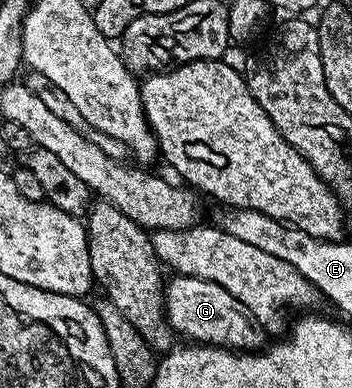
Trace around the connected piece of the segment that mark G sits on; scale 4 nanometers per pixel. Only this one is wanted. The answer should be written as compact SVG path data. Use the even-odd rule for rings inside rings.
M177 275L174 278L163 289L163 312L169 328L176 334L183 333L193 343L220 345L222 349L238 351L257 351L266 344L266 330L231 291L223 291L219 283L202 277Z

